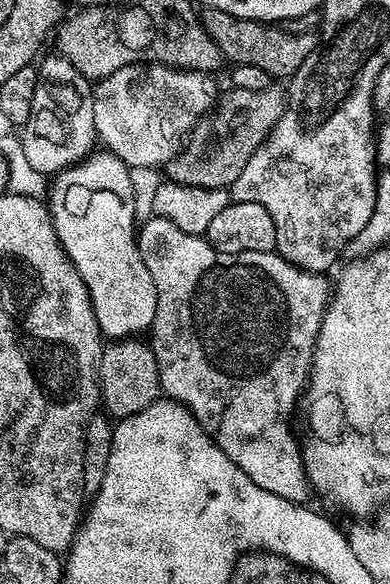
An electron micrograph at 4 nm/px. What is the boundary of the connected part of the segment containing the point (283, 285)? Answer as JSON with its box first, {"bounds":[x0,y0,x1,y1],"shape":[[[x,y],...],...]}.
{"bounds":[137,216,333,504],"shape":[[[158,216],[147,218],[138,227],[137,241],[141,256],[145,260],[145,268],[149,268],[149,276],[153,276],[153,284],[157,292],[157,312],[149,331],[149,345],[157,360],[160,391],[172,402],[180,402],[185,406],[188,412],[203,425],[203,431],[208,439],[214,442],[226,457],[232,458],[249,476],[249,480],[253,480],[270,494],[281,496],[288,504],[306,503],[307,493],[310,495],[313,487],[307,479],[301,442],[298,437],[295,439],[295,434],[291,431],[290,418],[294,410],[296,413],[301,395],[307,385],[309,371],[312,369],[311,356],[315,353],[315,341],[321,328],[323,311],[326,310],[333,293],[329,278],[327,282],[328,275],[294,266],[292,262],[286,262],[277,252],[266,254],[263,250],[251,250],[252,248],[243,248],[238,252],[213,252],[213,247],[206,237],[185,232],[173,225],[168,218]]]}

